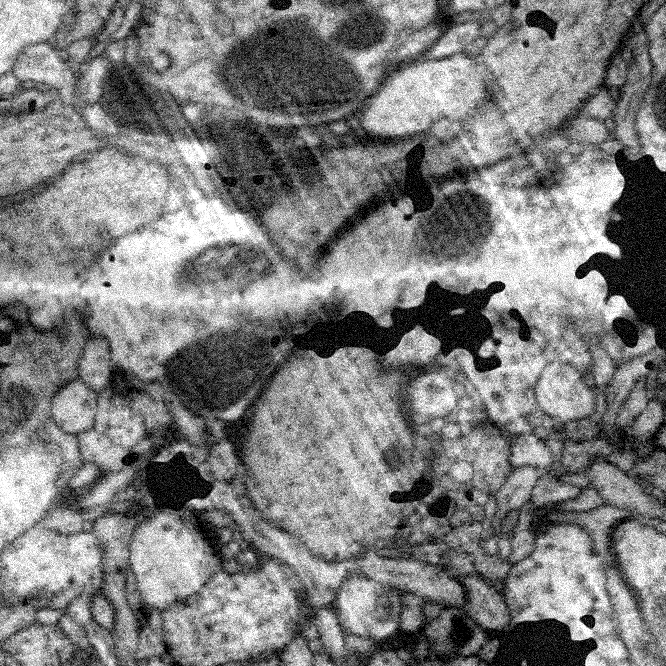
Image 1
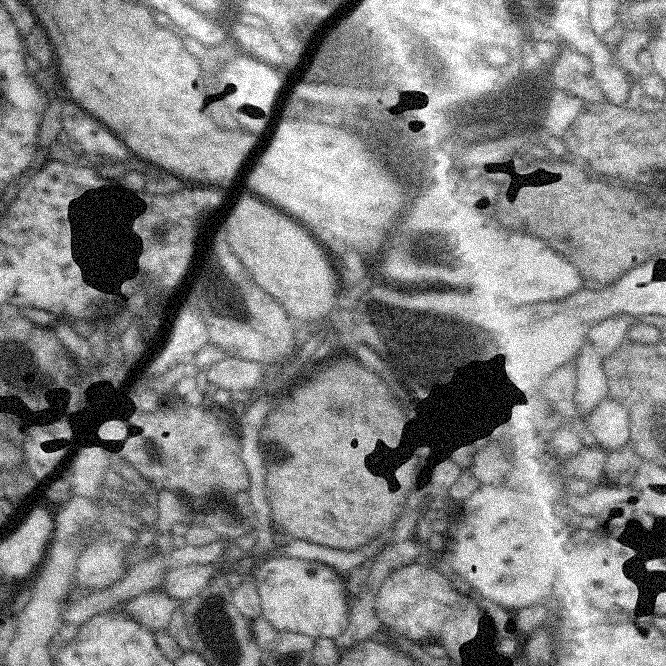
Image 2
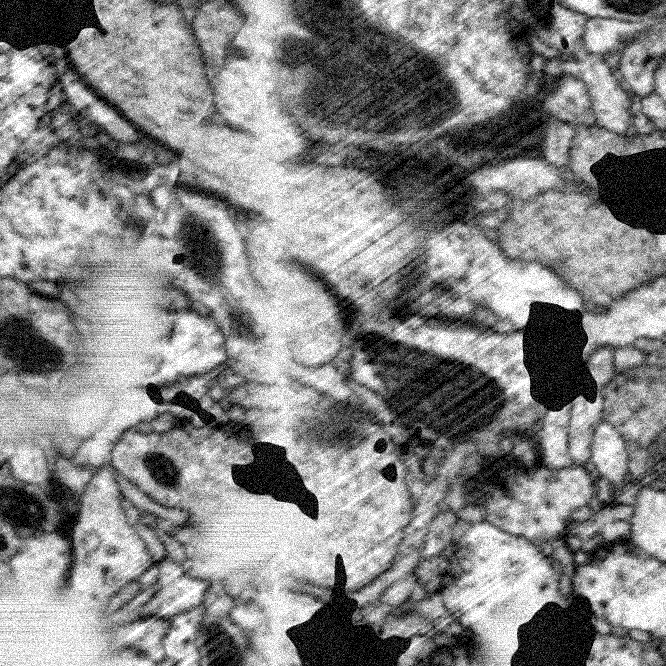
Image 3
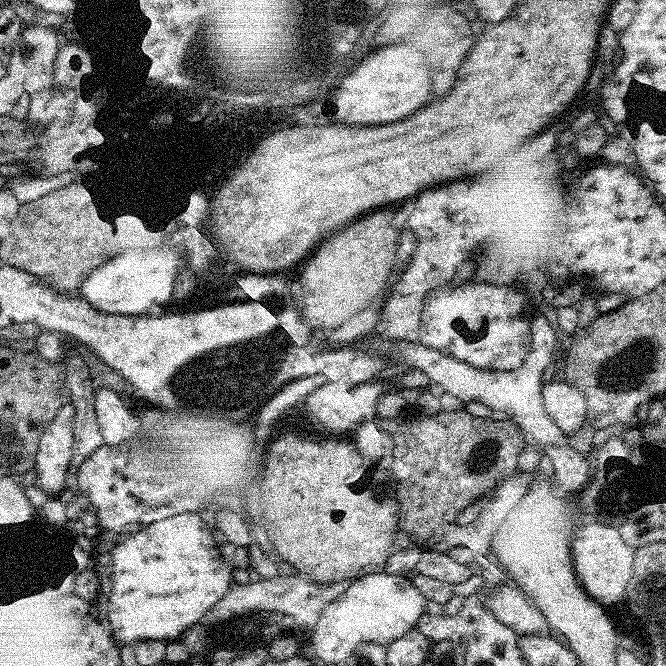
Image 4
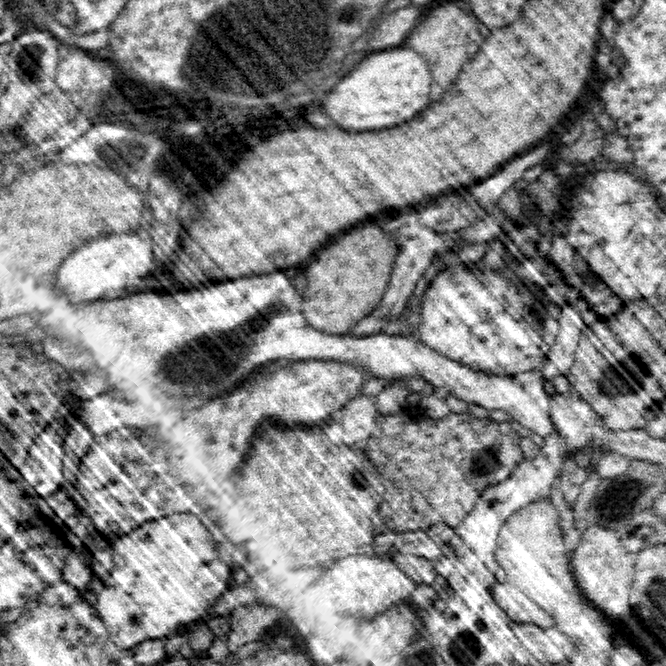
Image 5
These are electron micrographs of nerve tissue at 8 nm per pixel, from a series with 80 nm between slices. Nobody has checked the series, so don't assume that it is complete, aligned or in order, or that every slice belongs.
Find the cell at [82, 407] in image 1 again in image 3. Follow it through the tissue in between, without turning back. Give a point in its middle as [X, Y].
[608, 451]

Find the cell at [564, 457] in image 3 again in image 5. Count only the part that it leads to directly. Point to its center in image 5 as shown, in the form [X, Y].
[104, 414]

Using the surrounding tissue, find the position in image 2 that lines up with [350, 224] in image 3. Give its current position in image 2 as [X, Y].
[345, 182]

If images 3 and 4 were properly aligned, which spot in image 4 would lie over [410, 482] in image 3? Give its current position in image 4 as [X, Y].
[258, 467]

